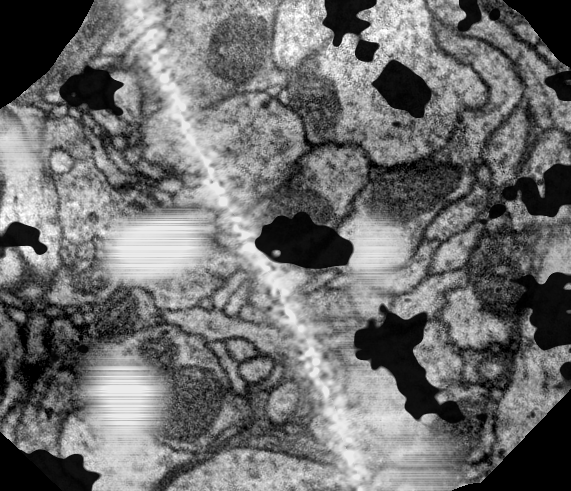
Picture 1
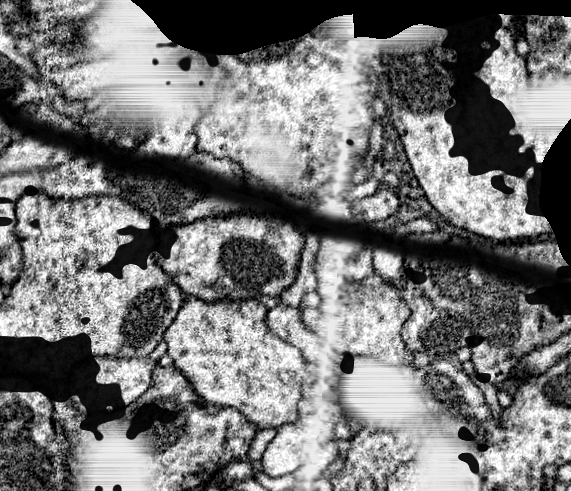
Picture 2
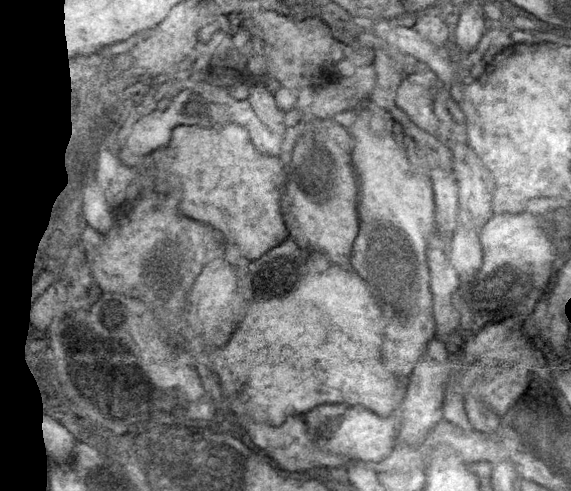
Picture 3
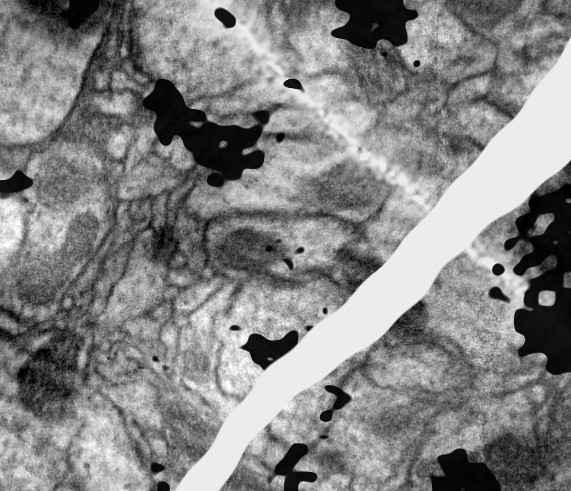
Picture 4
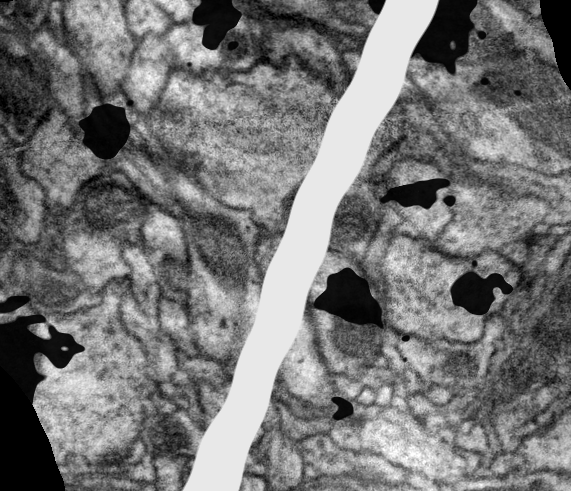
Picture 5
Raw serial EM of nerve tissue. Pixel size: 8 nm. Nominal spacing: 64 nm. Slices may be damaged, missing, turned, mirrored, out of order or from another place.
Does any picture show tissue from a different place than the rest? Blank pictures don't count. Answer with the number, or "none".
none

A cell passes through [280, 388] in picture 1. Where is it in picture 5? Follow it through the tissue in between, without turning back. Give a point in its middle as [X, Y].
[170, 487]

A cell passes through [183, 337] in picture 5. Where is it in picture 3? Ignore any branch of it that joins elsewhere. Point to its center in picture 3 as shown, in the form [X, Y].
[445, 189]

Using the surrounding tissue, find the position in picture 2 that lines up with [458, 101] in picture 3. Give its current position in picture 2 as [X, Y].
[309, 187]

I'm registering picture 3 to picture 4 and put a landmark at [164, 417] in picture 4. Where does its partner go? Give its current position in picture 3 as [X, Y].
[152, 68]

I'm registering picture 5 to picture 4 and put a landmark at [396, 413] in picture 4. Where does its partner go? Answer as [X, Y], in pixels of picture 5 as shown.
[485, 197]

